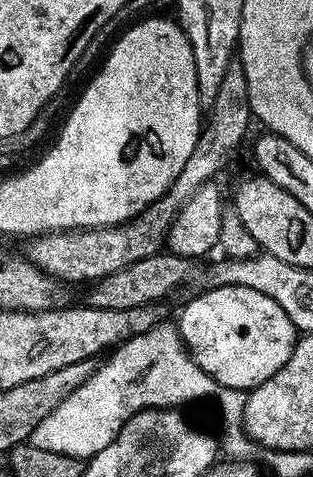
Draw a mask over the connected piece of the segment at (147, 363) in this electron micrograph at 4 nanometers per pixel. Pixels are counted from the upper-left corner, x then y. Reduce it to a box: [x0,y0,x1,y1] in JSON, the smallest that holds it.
[30,324,257,460]

